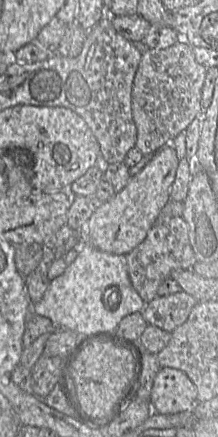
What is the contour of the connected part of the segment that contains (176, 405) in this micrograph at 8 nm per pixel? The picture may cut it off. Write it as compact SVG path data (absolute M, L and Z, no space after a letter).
M163 367L154 378L150 402L153 413L172 415L189 411L197 403L197 388L183 371Z

